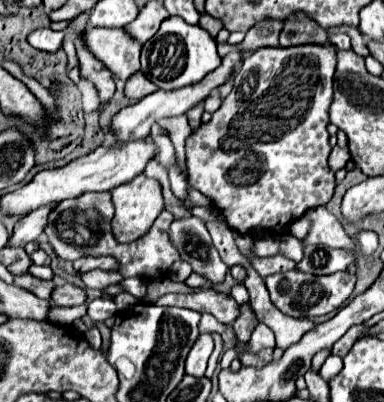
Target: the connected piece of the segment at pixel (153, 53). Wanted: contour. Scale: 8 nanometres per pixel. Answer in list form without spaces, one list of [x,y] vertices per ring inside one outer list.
[[[179,16],[167,18],[161,24],[159,32],[151,40],[147,40],[141,50],[141,72],[147,76],[147,80],[163,90],[195,84],[209,72],[213,72],[219,64],[221,58],[217,54],[215,40],[201,26],[191,26]]]

